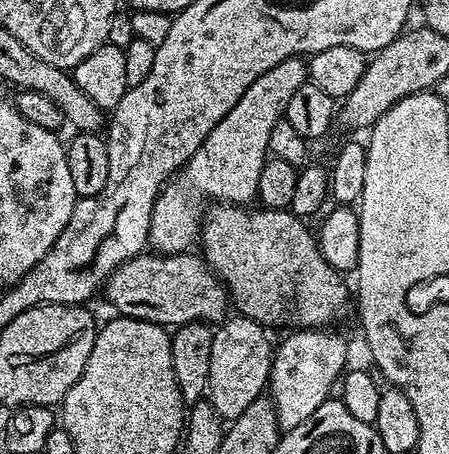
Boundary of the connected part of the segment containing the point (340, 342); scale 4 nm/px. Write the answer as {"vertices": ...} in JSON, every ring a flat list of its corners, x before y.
{"vertices":[[296,329,275,348,267,390,277,411,281,432,302,425,318,405,325,403,349,366,348,343,334,332,332,329]]}

